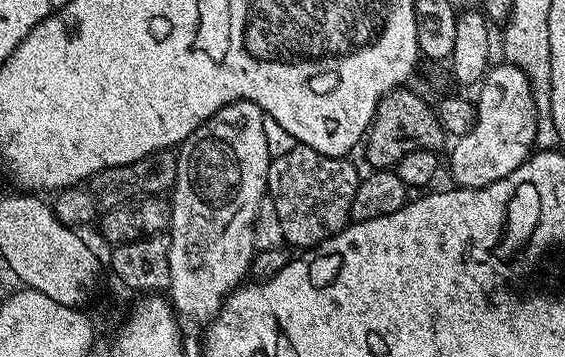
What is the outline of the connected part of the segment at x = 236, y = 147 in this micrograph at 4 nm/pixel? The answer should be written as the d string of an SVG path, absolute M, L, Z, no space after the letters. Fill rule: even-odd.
M237 100L231 104L225 104L219 112L212 114L212 118L205 120L187 140L182 141L176 155L178 158L178 177L174 180L172 189L170 227L168 229L170 237L170 253L168 254L170 287L168 289L168 299L173 304L175 313L184 321L187 329L189 329L188 327L200 327L199 329L201 329L218 317L218 311L222 309L222 303L227 300L235 288L239 287L247 279L250 264L254 261L256 251L254 246L254 219L260 202L267 195L266 179L268 178L268 170L272 159L268 154L268 142L264 139L264 113L262 108L253 104L251 100Z

